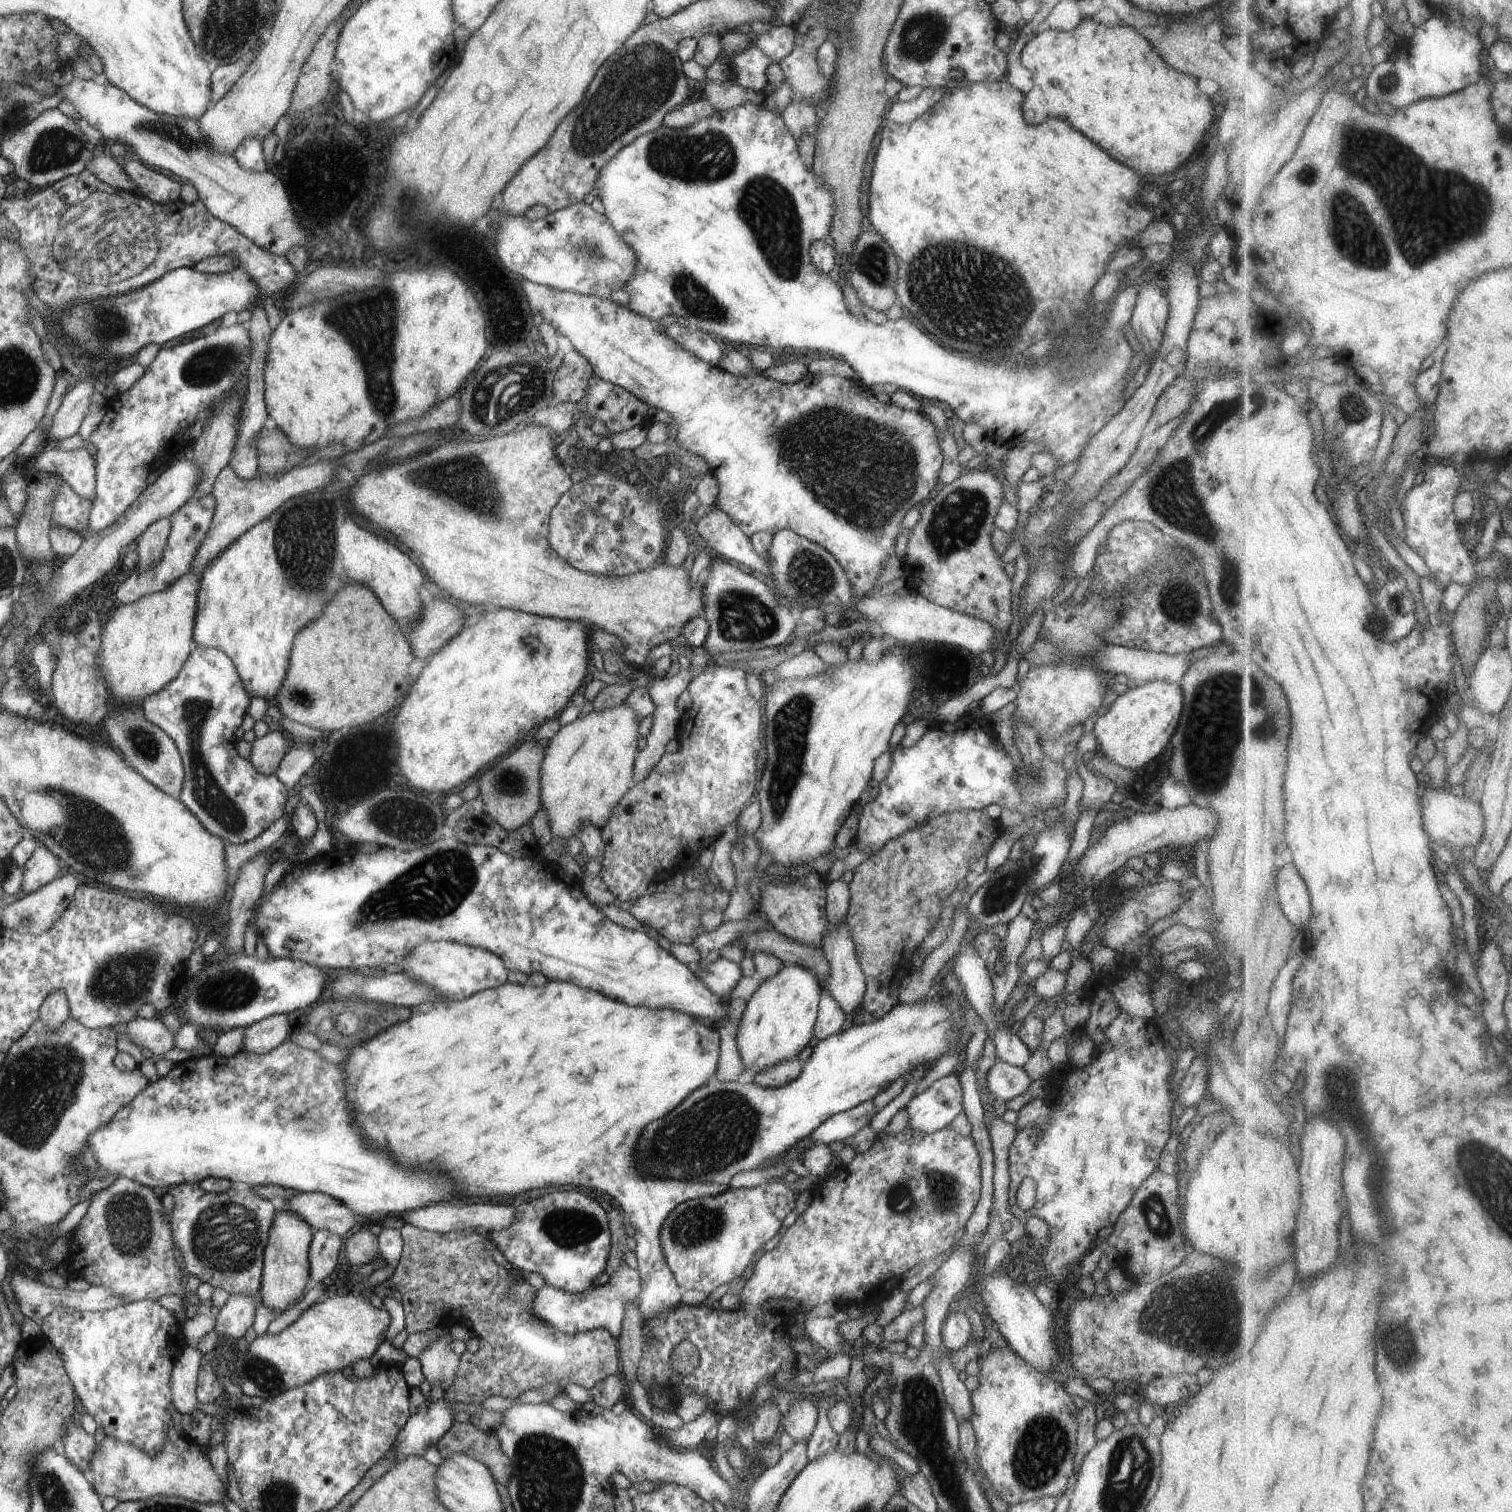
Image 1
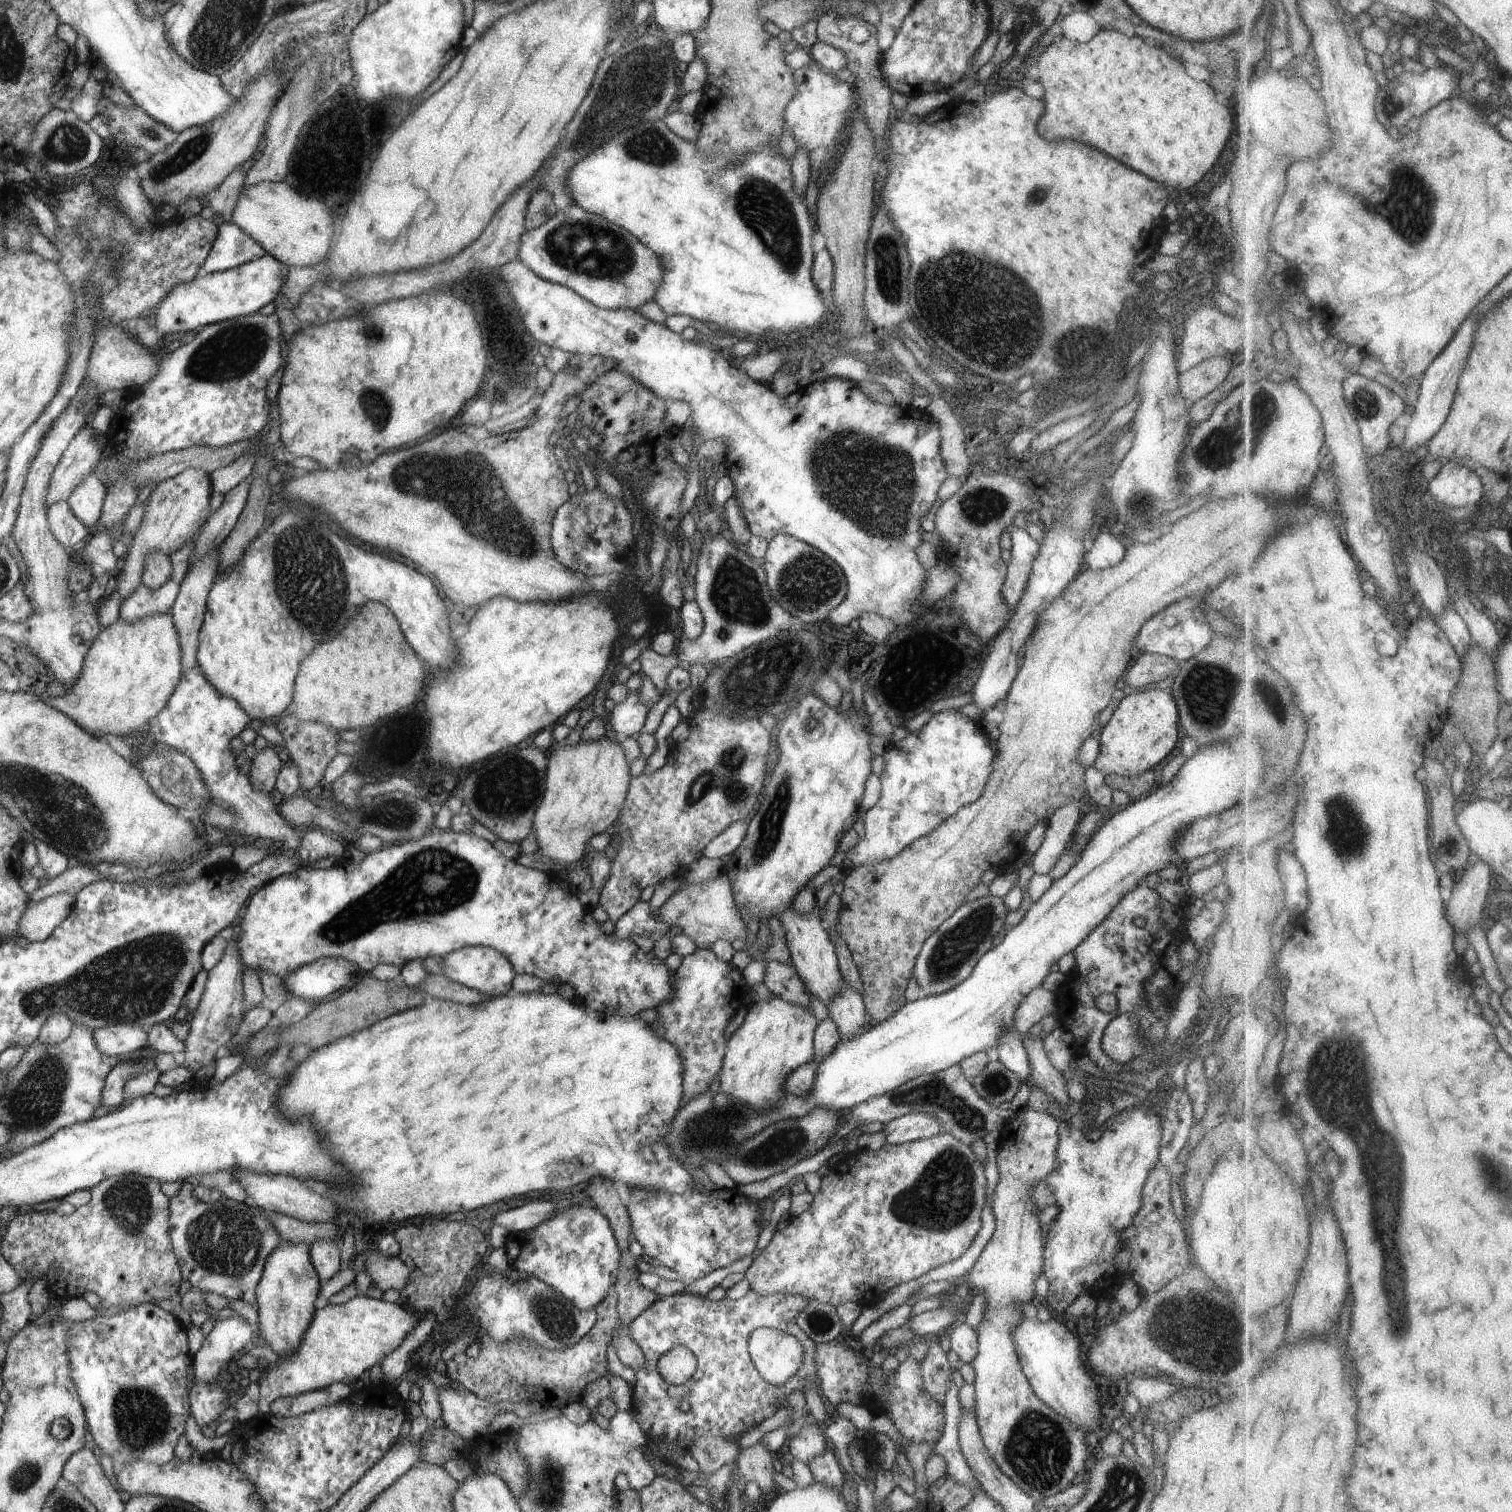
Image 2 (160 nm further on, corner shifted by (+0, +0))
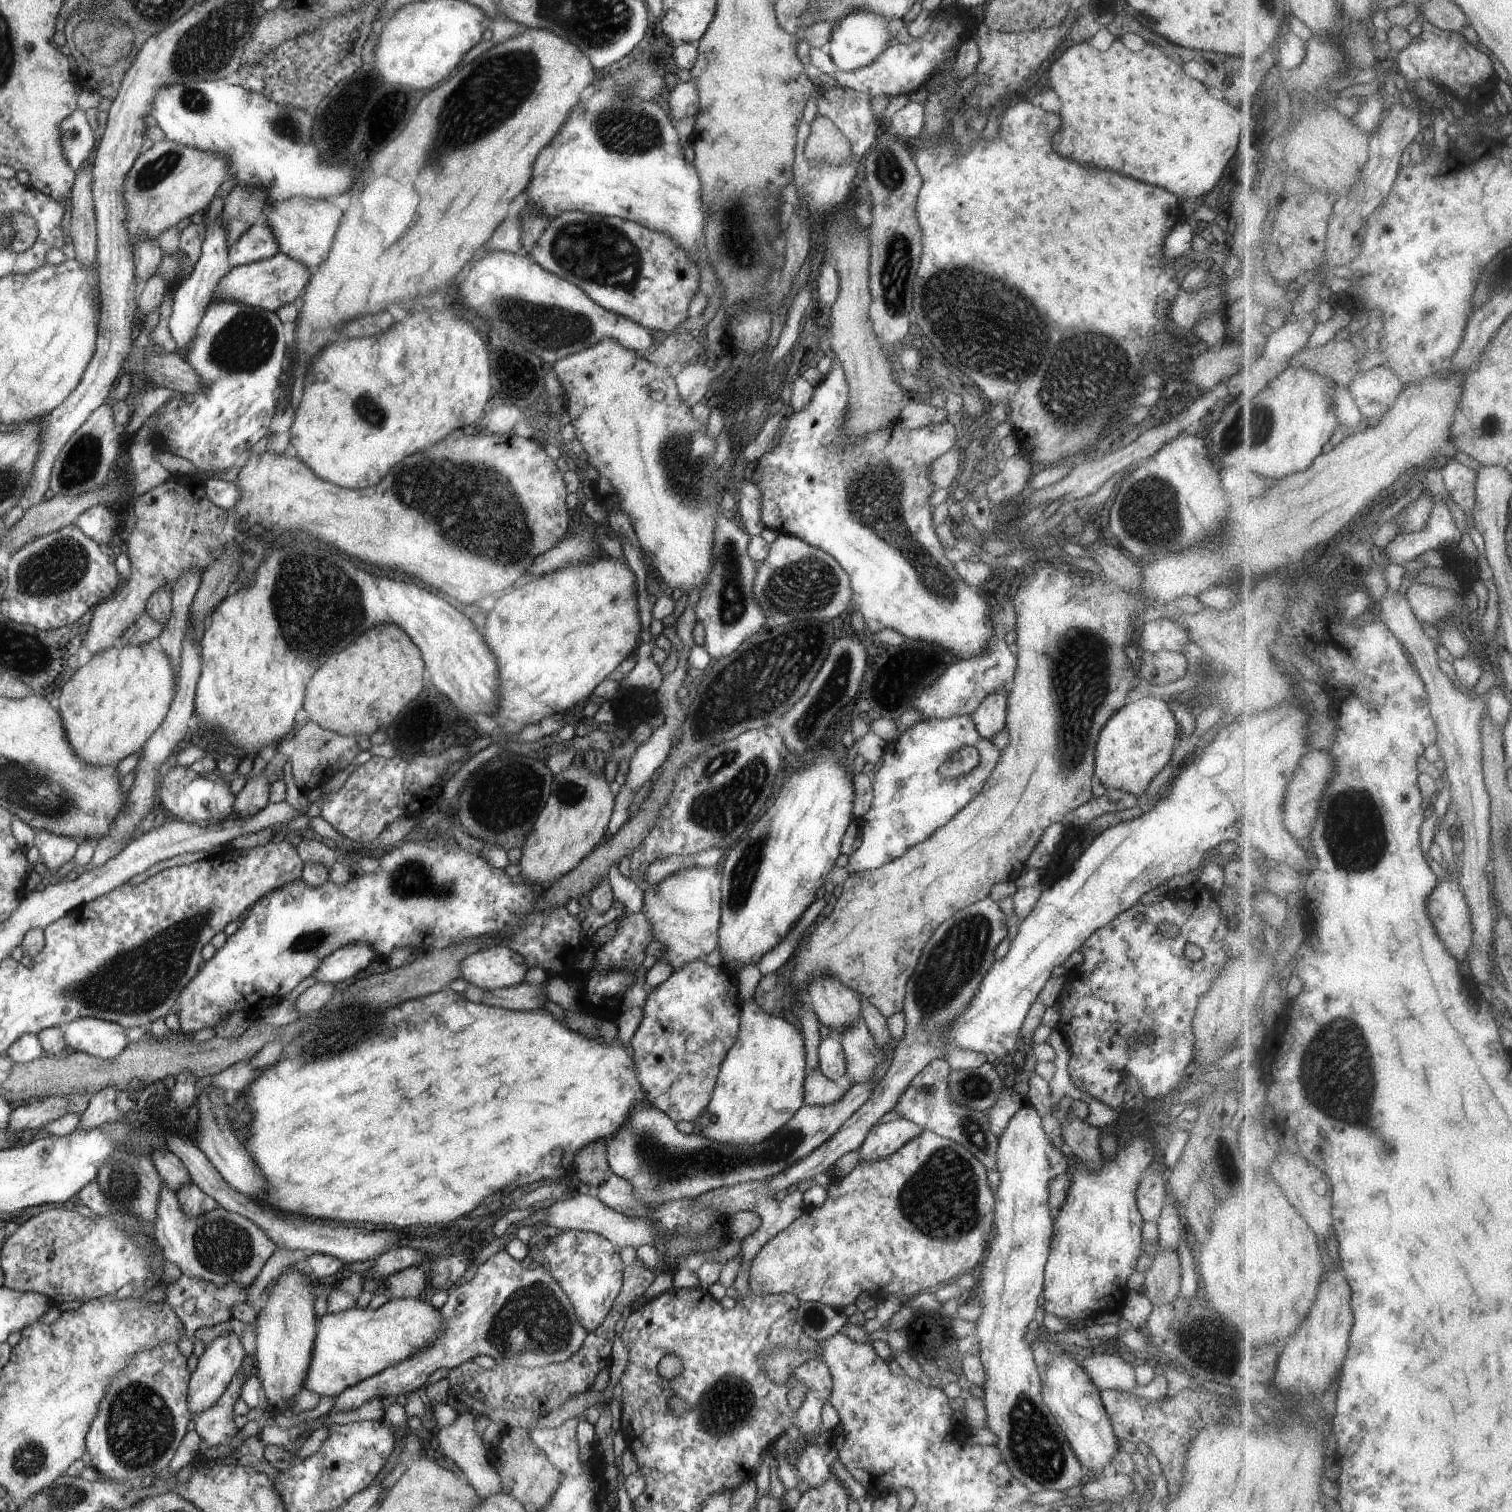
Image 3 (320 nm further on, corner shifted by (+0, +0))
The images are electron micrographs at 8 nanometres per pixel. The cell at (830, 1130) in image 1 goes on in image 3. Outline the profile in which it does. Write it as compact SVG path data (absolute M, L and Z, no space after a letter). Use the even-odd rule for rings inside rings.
M934 1059L922 1072L914 1076L905 1093L894 1108L904 1119L911 1120L923 1131L932 1131L937 1135L952 1139L964 1145L984 1166L986 1170L997 1168L998 1137L992 1133L986 1112L981 1113L959 1107L949 1097L948 1078L950 1065L944 1059Z

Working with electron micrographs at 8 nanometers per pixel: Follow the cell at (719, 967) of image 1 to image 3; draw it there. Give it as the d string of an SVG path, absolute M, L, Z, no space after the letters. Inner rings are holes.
M697 960L685 964L681 969L674 971L670 978L667 978L664 982L661 982L658 986L655 986L652 990L646 993L645 1003L643 1004L643 1017L636 1029L636 1032L630 1039L628 1045L628 1052L630 1052L630 1058L635 1064L635 1077L642 1087L645 1100L652 1106L661 1110L665 1115L668 1115L675 1123L681 1120L688 1120L694 1123L694 1120L703 1113L706 1105L710 1102L715 1082L719 1073L719 1069L722 1061L725 1060L728 1051L734 1046L739 1035L740 1026L740 1011L741 1003L738 998L738 976L736 974L728 973L724 966L716 965L708 966L704 964L704 960Z

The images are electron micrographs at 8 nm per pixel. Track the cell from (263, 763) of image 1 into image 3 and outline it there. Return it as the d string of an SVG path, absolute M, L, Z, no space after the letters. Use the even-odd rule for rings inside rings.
M263 772L246 781L241 791L235 796L233 804L233 816L241 819L249 819L260 813L269 803L271 786Z

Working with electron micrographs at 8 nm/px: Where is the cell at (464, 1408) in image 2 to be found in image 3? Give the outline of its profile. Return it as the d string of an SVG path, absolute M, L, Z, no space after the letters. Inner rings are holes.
M462 1410L457 1419L449 1426L436 1430L432 1433L437 1447L437 1454L448 1456L462 1470L462 1478L474 1487L480 1501L489 1499L493 1495L503 1492L503 1482L500 1475L494 1470L487 1457L486 1448L482 1443L482 1438L478 1437L474 1423L478 1418L475 1412Z

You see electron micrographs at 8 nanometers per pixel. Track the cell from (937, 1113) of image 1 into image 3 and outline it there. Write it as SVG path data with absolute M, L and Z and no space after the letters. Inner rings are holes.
M904 1118L874 1125L858 1149L859 1158L866 1162L879 1161L902 1148L922 1131L920 1126Z

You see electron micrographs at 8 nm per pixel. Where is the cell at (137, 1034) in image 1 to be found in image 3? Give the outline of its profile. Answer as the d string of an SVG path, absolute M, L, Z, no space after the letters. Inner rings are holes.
M78 1017L60 1028L66 1046L101 1059L114 1058L129 1043L123 1026L96 1017Z

